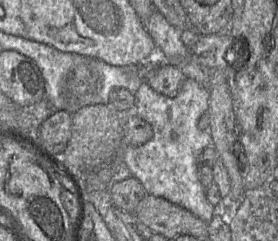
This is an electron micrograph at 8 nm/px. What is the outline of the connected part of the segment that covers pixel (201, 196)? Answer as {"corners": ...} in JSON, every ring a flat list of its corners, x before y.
{"corners":[[189,77,174,97,158,93,143,81,135,93,134,113,151,125,153,136,140,146,124,150,124,163,131,176,144,186,147,195,162,197,206,223,215,215,215,207,208,201,206,189,200,181,200,155,213,144,213,139,209,131,199,129,198,122,208,110,209,96,207,84]]}

